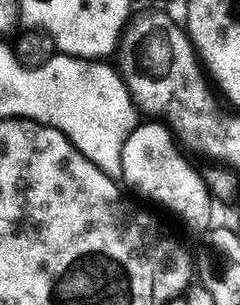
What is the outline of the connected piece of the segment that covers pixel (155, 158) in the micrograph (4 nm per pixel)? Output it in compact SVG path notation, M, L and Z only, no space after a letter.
M140 122L126 139L121 154L123 183L128 183L138 195L161 204L168 212L173 212L186 227L207 229L213 223L214 201L206 190L203 175L199 171L195 172L187 158L176 149L177 141L174 139L173 129L167 123L159 123Z

